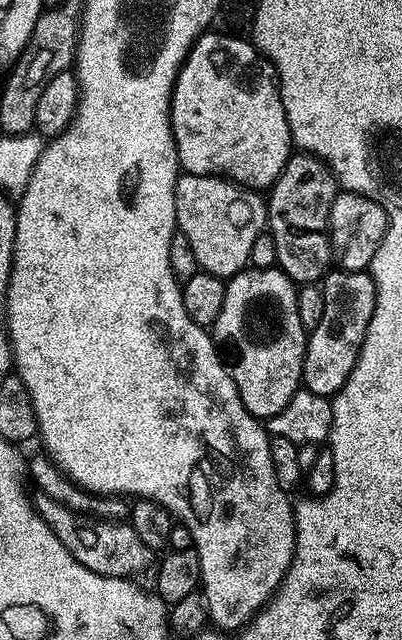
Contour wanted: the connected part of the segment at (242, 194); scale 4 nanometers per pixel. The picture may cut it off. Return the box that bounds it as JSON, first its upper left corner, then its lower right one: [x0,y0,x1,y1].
[175,172,267,277]

